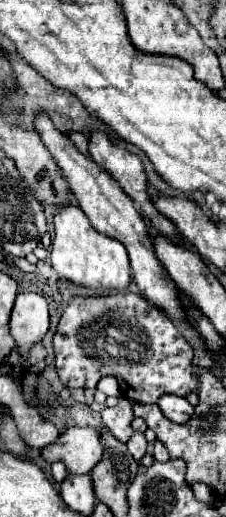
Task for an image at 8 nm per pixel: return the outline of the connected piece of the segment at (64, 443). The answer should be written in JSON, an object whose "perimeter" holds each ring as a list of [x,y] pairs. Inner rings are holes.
{"perimeter":[[[70,427],[54,445],[42,449],[42,457],[48,463],[64,461],[70,473],[90,473],[102,455],[100,431],[92,427]]]}

